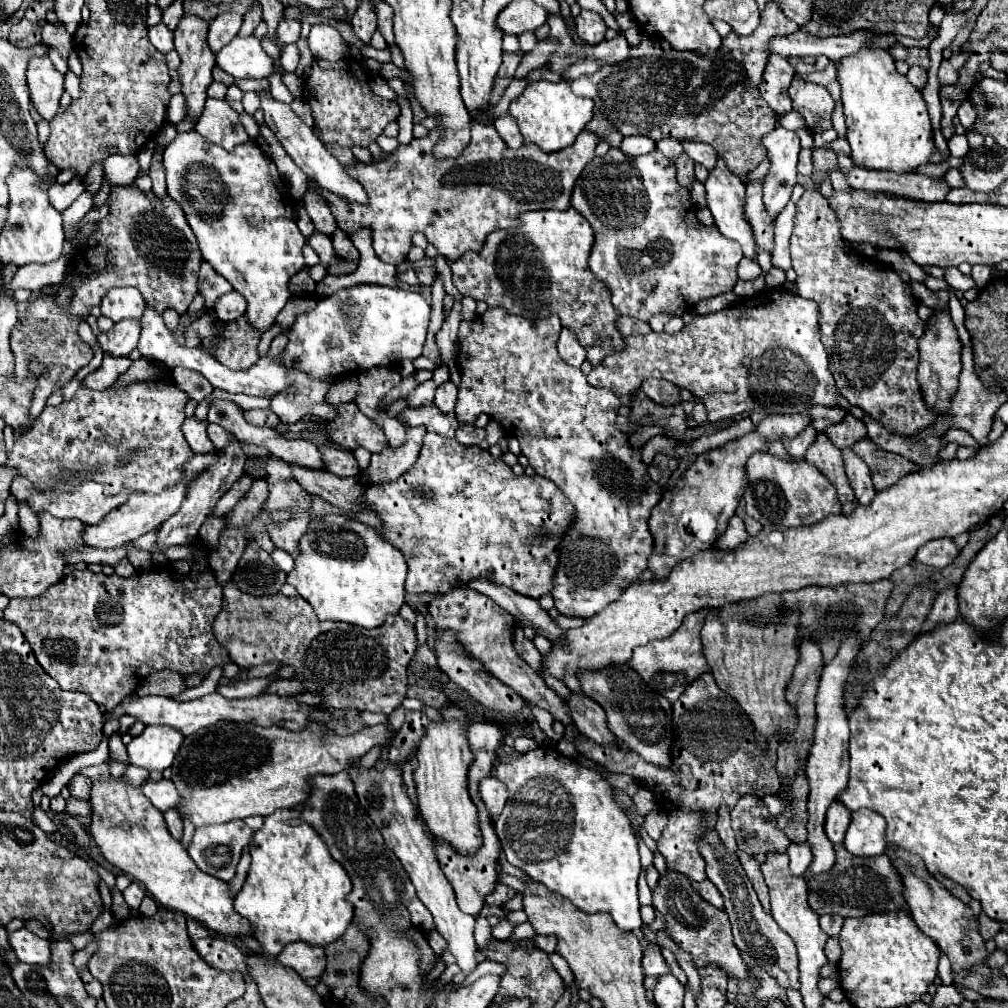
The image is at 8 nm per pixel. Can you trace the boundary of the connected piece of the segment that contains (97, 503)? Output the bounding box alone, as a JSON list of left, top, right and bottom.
[10,477,128,525]

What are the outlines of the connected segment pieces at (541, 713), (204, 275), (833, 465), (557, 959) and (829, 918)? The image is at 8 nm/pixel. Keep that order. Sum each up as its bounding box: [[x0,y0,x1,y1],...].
[[526,702,563,742],[198,261,232,311],[804,433,858,515],[549,952,574,986],[820,915,844,937]]

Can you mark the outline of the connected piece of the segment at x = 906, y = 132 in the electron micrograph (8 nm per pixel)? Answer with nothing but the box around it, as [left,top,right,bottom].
[836,49,934,173]

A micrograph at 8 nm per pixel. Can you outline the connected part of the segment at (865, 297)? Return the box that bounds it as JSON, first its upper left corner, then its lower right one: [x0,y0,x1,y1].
[790,191,936,435]

